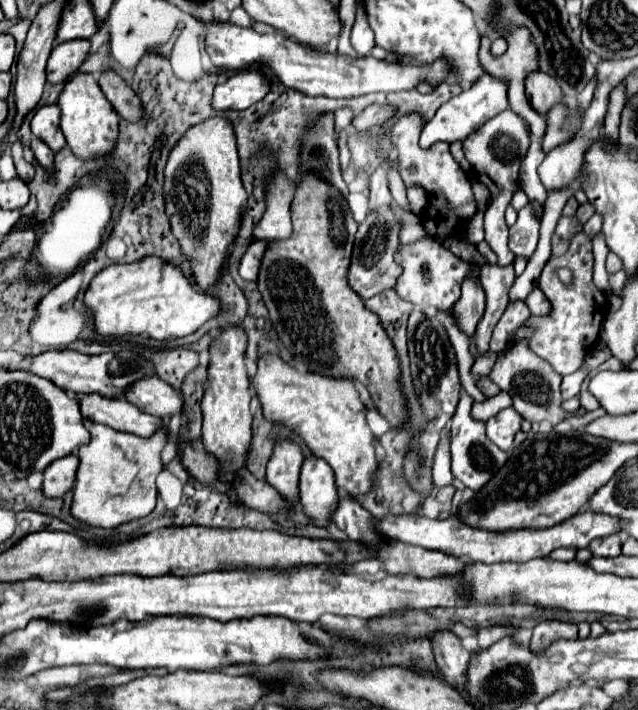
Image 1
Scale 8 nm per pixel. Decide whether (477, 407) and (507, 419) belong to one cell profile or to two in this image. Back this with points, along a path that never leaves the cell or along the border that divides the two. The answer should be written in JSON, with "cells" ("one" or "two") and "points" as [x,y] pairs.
{"cells":"two","points":[[485,423],[488,420],[490,420],[490,418],[497,416],[497,413],[500,413],[502,410],[505,410],[509,407],[513,407]]}

